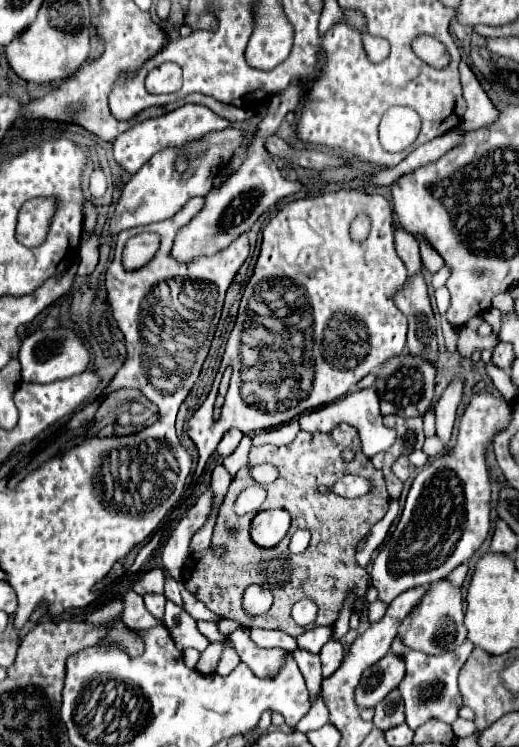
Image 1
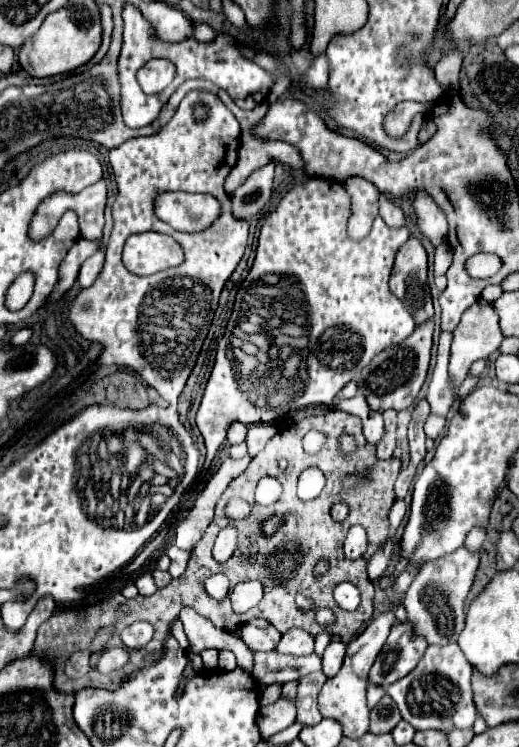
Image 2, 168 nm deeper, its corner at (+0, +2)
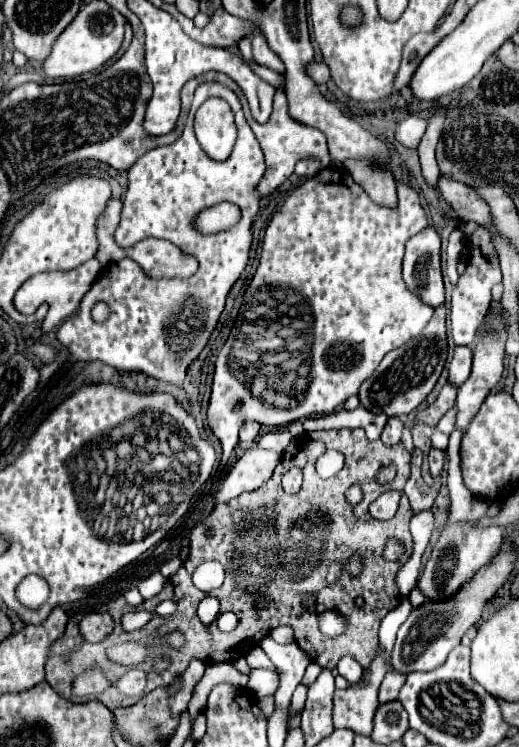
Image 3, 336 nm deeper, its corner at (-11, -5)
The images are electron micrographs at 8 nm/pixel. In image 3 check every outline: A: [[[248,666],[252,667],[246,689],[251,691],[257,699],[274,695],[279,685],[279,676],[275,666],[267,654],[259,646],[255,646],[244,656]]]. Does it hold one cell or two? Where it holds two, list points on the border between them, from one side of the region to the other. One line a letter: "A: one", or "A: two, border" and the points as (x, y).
A: two, border (252, 668), (254, 666), (267, 667), (276, 674)

